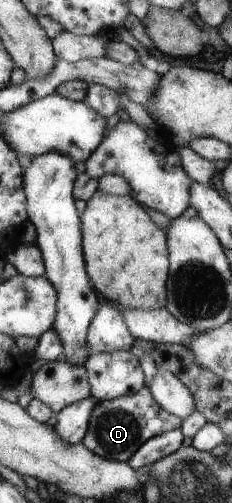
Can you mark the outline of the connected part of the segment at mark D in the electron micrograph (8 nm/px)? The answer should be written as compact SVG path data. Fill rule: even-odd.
M145 384L137 393L97 402L89 420L88 434L81 443L98 456L126 463L141 444L162 433L179 429L182 421L182 418L163 409Z

